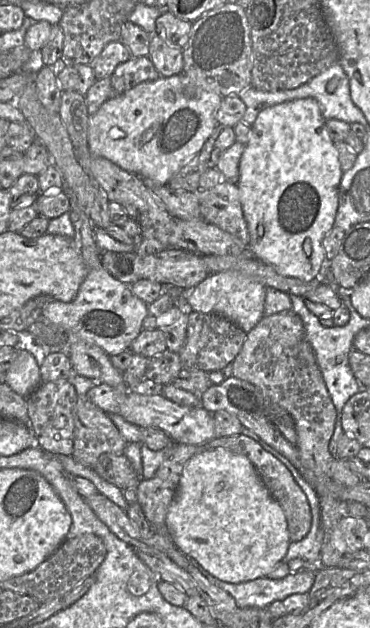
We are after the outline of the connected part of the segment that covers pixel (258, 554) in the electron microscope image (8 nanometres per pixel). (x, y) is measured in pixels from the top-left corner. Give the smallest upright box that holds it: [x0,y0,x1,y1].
[165,448,291,583]

